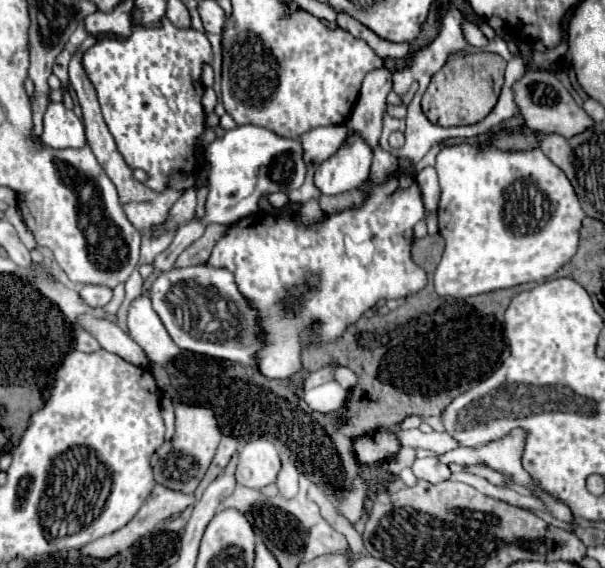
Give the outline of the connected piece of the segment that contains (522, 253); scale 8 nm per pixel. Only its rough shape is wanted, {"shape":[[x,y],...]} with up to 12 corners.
{"shape":[[539,147],[437,155],[441,297],[553,277],[585,213]]}

